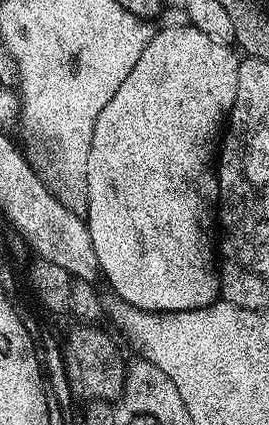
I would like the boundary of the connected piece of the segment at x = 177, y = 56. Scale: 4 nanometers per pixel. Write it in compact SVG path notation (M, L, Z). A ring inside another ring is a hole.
M165 25L162 28L162 31L158 30L154 34L147 49L139 53L139 61L135 61L135 69L127 73L123 85L115 89L115 97L111 97L107 105L103 105L95 121L95 129L91 133L91 149L87 153L85 202L91 245L95 245L95 257L99 257L101 275L113 286L113 291L117 294L116 298L120 302L129 303L132 307L144 311L190 311L209 307L212 303L218 302L221 294L219 263L215 258L215 204L218 202L215 156L219 151L219 132L228 120L229 110L232 109L235 101L235 85L239 85L241 59L230 44L215 41L207 37L207 33L195 29L192 25L187 27Z

